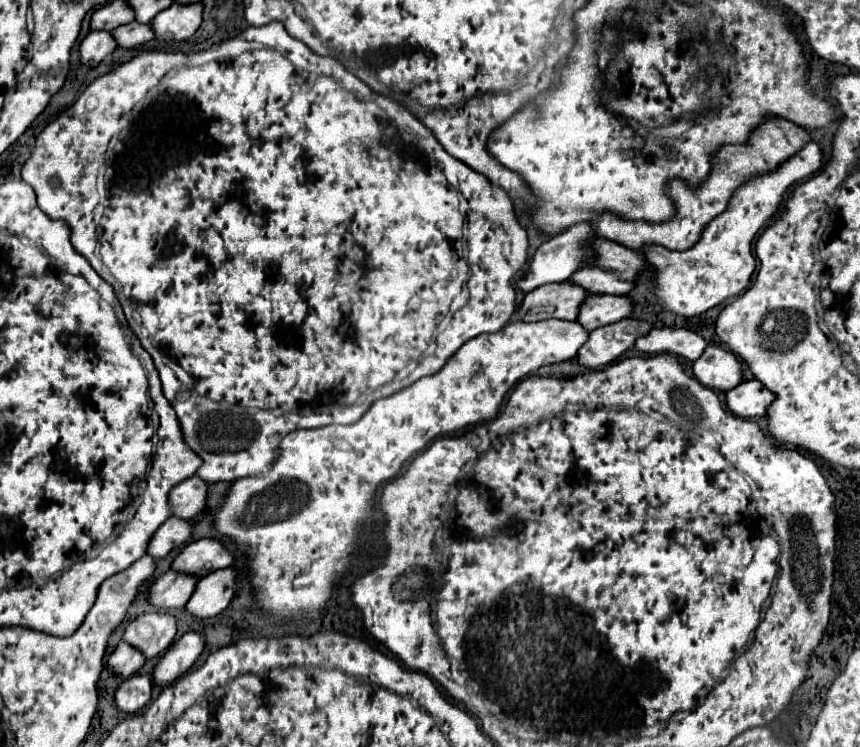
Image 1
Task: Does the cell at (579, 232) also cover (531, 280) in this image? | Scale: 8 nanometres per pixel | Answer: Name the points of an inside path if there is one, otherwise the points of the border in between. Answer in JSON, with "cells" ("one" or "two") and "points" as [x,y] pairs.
{"cells":"one","points":[[533,282]]}

